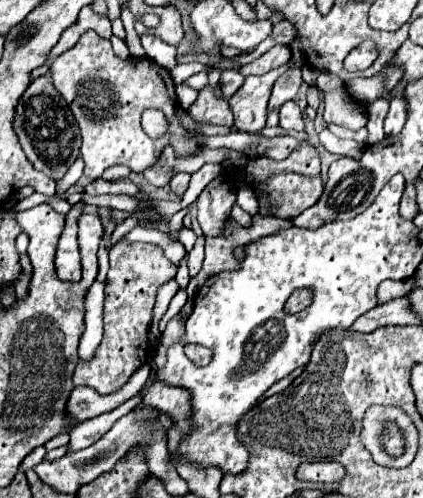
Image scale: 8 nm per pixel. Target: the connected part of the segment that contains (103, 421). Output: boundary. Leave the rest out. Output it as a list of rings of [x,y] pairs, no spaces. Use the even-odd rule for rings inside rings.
[[[134,396],[130,400],[126,400],[124,404],[120,404],[116,410],[112,412],[106,412],[106,414],[100,414],[96,418],[90,418],[78,426],[72,428],[70,432],[70,442],[68,442],[68,452],[76,452],[76,450],[82,450],[82,448],[88,448],[92,446],[94,442],[98,442],[112,426],[118,418],[122,418],[124,414],[128,414],[134,406],[140,404],[140,396]]]

